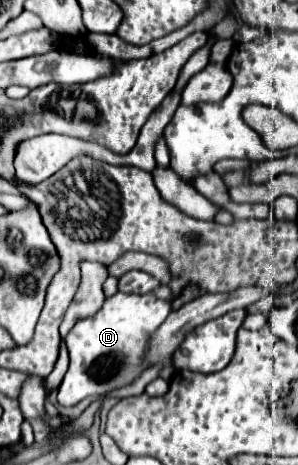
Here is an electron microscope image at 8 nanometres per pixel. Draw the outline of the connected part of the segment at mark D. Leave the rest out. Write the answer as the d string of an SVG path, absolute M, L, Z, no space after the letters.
M116 293L108 297L94 317L78 321L64 339L70 355L70 367L58 387L58 403L70 407L80 403L84 397L100 397L132 383L144 371L144 353L148 349L150 335L168 315L170 303L154 297L152 293Z

